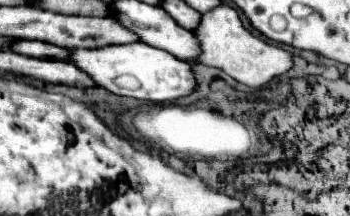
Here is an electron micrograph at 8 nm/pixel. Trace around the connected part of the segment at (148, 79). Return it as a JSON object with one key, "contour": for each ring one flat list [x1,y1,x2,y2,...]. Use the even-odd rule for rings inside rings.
{"contour":[[141,41,125,45,105,45,99,49,69,49,69,63,87,73,95,85,123,97,133,97,151,103,171,103,189,95,195,89,191,65,179,61,167,51,155,49]]}

